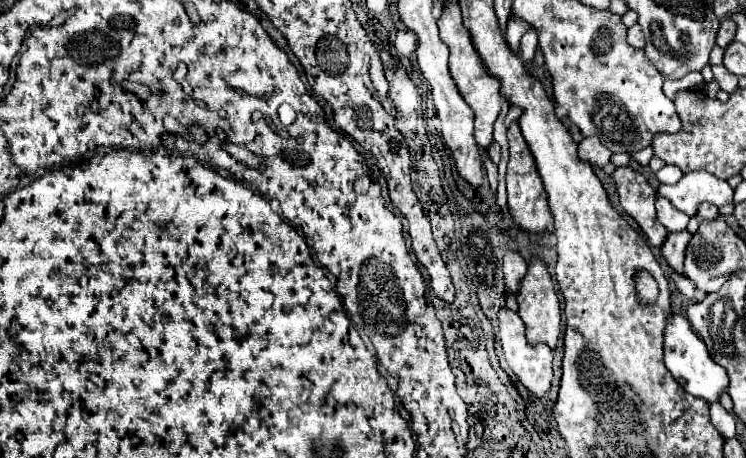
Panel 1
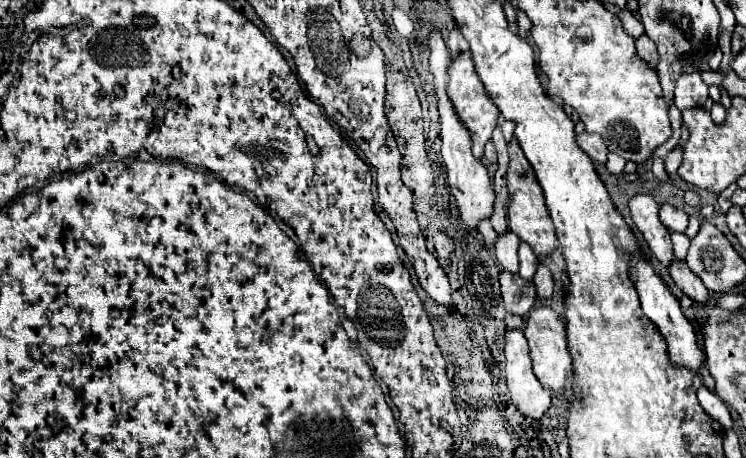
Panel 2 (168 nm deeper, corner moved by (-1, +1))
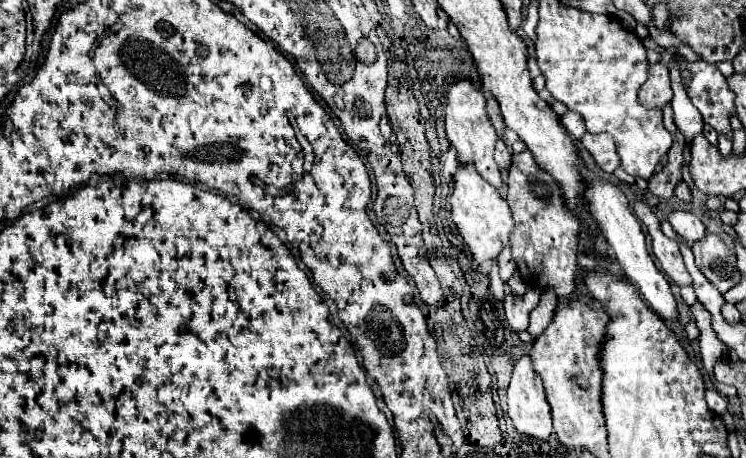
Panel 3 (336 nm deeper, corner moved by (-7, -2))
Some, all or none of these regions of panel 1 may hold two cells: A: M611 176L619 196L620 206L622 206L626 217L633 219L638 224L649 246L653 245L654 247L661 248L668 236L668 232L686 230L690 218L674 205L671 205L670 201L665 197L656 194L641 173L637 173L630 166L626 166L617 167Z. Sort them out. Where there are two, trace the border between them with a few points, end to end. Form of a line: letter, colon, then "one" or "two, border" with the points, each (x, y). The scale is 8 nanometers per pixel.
A: two, border (658, 195), (654, 202), (655, 217), (668, 231)

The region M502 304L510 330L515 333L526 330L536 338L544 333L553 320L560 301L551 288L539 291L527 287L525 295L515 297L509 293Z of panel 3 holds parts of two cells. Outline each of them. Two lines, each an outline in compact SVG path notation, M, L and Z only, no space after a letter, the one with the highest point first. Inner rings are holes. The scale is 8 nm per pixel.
M527 287L527 292L521 297L513 294L505 296L505 317L510 325L510 330L515 333L525 331L529 326L530 314L536 309L541 297L541 291Z
M544 289L541 291L539 303L530 314L529 326L526 329L531 337L536 338L542 335L546 327L553 320L554 312L560 305L553 289Z

